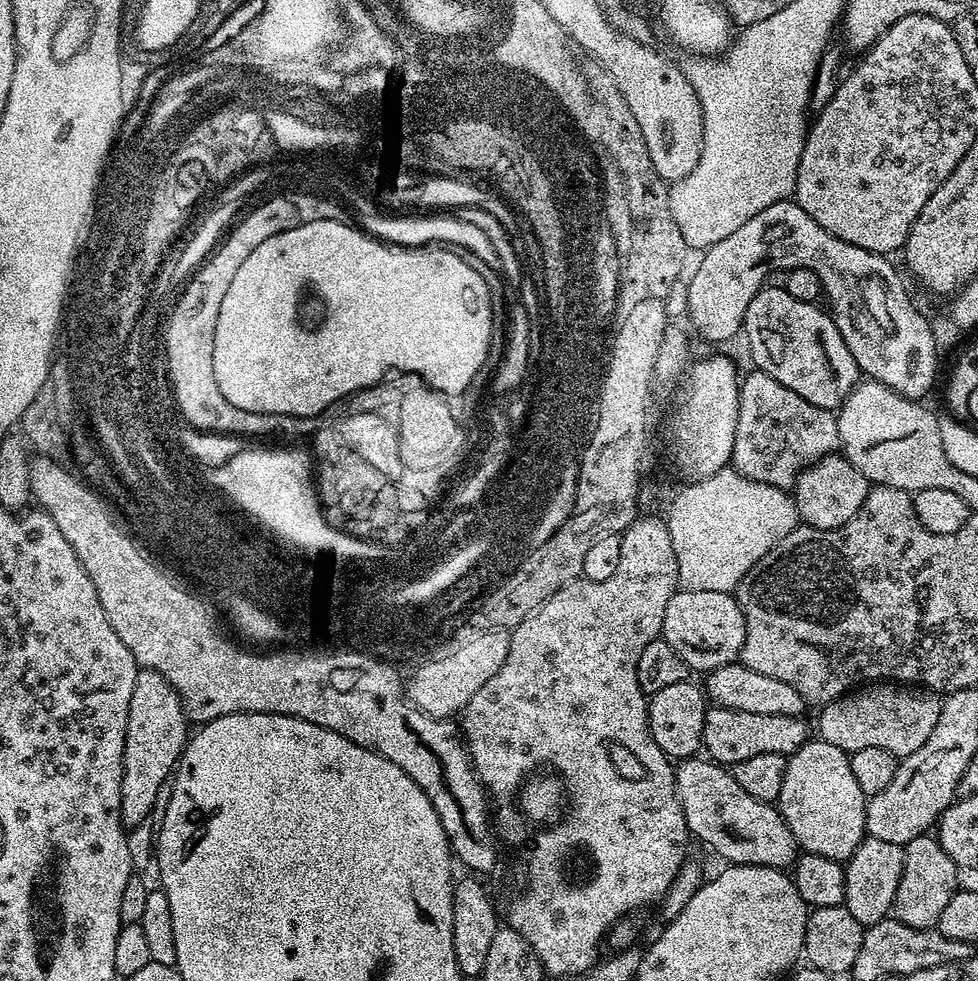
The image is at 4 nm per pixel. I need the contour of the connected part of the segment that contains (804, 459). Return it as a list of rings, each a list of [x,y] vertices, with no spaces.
[[[752,370],[748,377],[739,381],[738,394],[738,426],[734,430],[734,450],[732,451],[731,467],[738,474],[750,478],[754,482],[769,484],[785,490],[795,485],[801,472],[812,464],[816,464],[824,456],[831,456],[840,447],[838,438],[838,422],[836,412],[830,408],[819,408],[806,398],[798,398],[794,390],[786,390],[782,382],[774,382],[770,374]]]

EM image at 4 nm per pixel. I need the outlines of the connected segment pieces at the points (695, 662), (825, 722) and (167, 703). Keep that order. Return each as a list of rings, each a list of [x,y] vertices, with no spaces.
[[[678,590],[666,602],[662,639],[688,663],[693,673],[707,674],[716,668],[737,663],[746,638],[746,622],[732,592]]]
[[[872,682],[831,700],[820,712],[819,739],[849,754],[869,746],[890,750],[897,758],[914,754],[938,722],[941,697],[923,686],[901,686],[896,682]]]
[[[140,668],[136,673],[134,694],[130,694],[130,718],[126,718],[124,739],[120,817],[125,829],[133,830],[149,819],[157,791],[175,773],[189,739],[190,721],[179,694],[162,674]]]

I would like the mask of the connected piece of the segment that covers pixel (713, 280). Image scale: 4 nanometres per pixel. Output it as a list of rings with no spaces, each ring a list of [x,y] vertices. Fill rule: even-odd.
[[[723,240],[708,248],[701,256],[702,260],[688,280],[686,316],[704,339],[724,342],[739,335],[743,329],[745,312],[763,284],[758,280],[736,280],[736,276],[748,274],[736,274],[736,270],[724,268]]]

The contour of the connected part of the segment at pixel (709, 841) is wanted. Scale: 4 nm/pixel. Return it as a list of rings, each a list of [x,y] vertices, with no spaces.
[[[689,758],[675,765],[676,797],[680,800],[682,814],[686,818],[686,826],[693,837],[696,836],[708,848],[713,848],[728,864],[749,864],[750,866],[766,866],[788,870],[796,863],[798,845],[790,826],[780,816],[779,807],[758,802],[751,794],[746,794],[738,782],[734,782],[731,771],[711,759]]]

